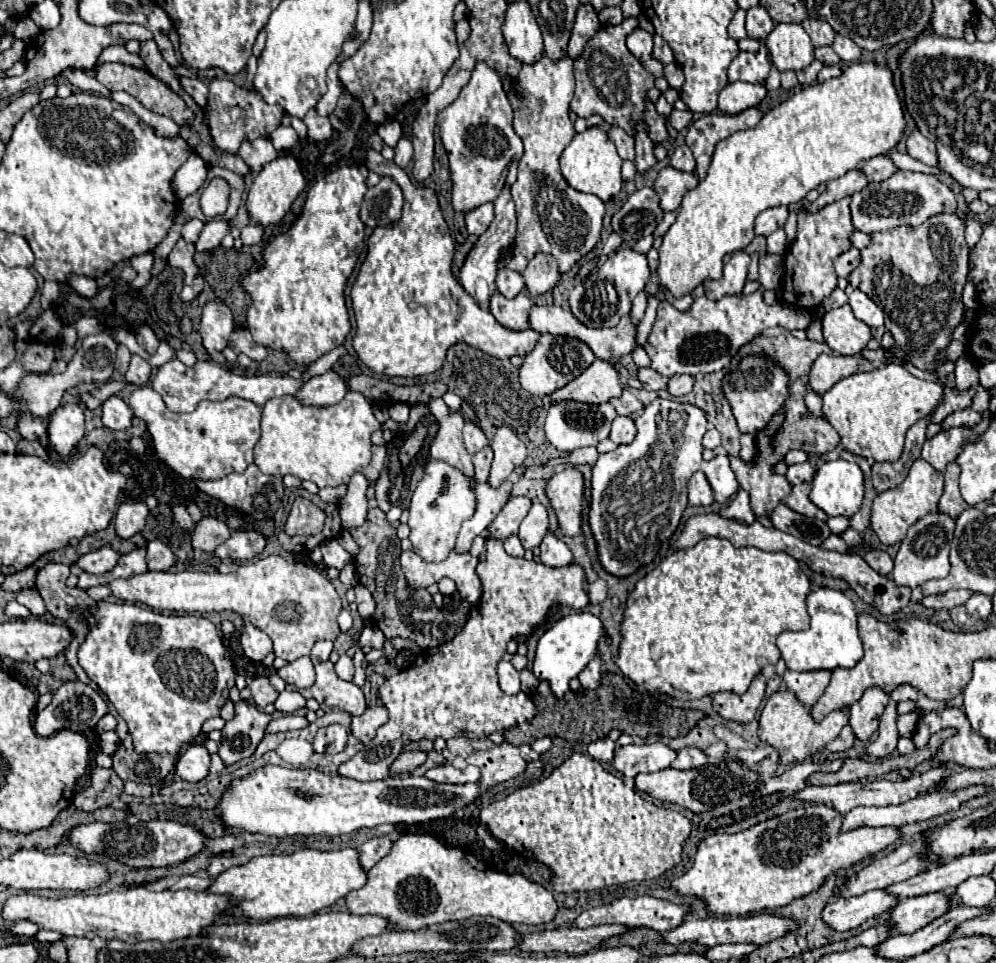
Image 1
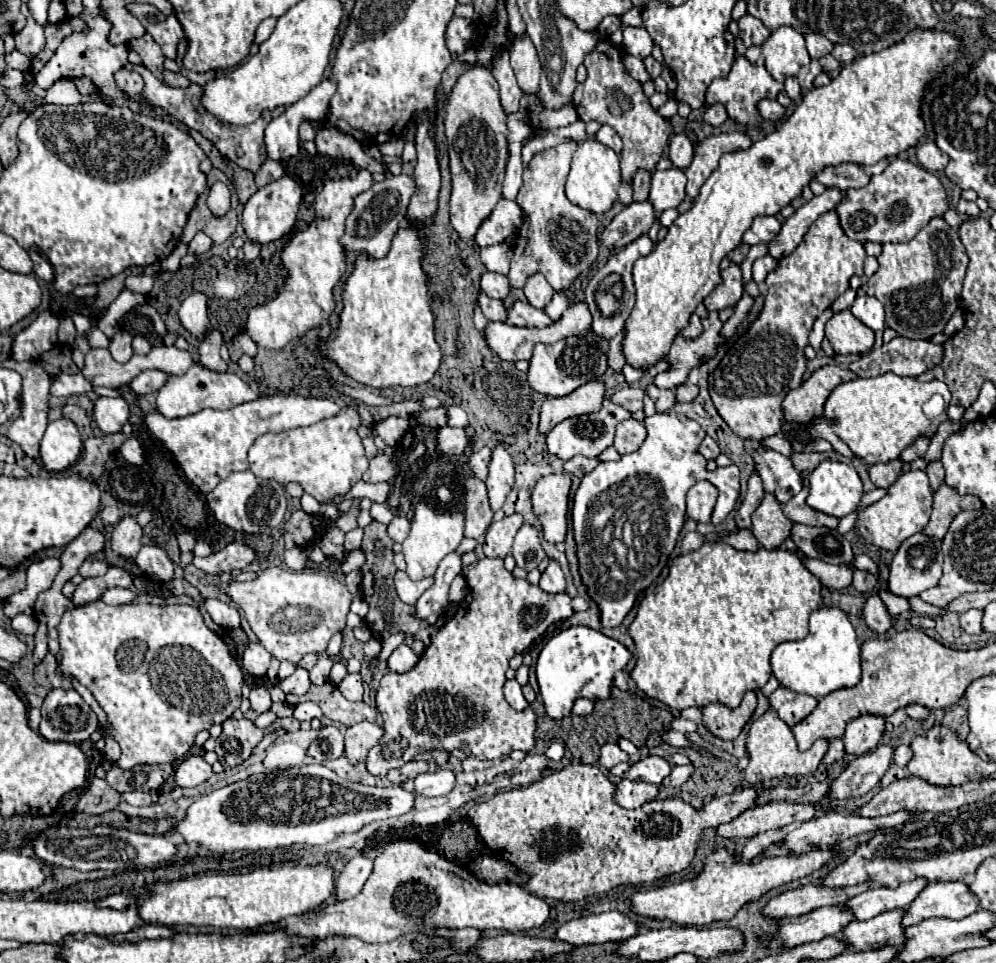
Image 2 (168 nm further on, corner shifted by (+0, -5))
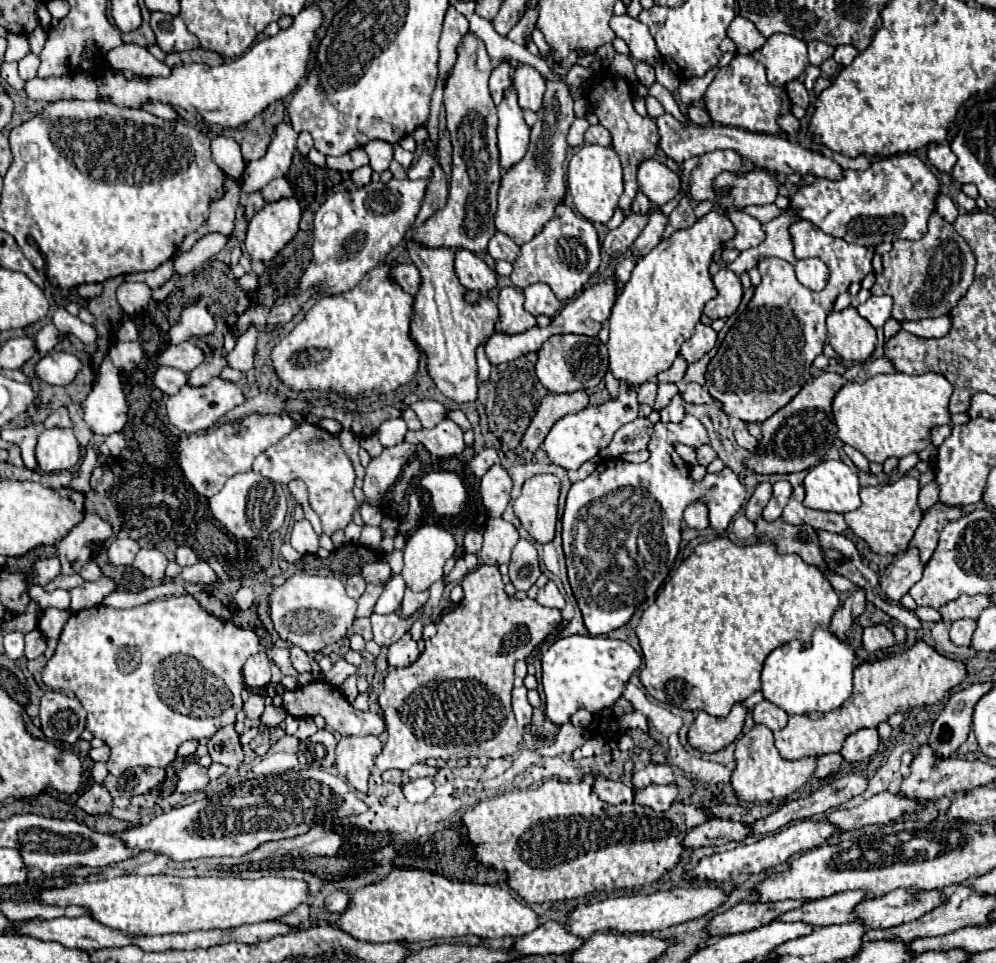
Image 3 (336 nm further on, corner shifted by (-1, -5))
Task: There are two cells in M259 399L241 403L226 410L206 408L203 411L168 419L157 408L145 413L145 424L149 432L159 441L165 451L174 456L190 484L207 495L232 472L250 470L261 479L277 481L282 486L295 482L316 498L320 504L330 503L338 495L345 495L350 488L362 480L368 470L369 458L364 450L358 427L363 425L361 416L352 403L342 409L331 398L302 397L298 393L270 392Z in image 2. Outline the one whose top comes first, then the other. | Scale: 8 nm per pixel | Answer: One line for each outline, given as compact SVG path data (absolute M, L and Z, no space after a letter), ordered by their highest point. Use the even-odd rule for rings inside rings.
M270 392L259 399L241 403L226 410L206 408L203 411L168 419L157 408L145 413L149 432L165 451L174 456L190 484L207 495L232 472L249 470L248 450L261 435L280 433L296 427L318 423L322 419L337 416L341 408L331 398L302 397L298 393Z
M349 403L337 416L318 423L261 435L248 450L249 470L261 479L271 479L282 486L290 482L298 483L320 504L330 503L335 496L350 491L368 470L369 458L363 439L358 434L361 425L363 422L357 408Z

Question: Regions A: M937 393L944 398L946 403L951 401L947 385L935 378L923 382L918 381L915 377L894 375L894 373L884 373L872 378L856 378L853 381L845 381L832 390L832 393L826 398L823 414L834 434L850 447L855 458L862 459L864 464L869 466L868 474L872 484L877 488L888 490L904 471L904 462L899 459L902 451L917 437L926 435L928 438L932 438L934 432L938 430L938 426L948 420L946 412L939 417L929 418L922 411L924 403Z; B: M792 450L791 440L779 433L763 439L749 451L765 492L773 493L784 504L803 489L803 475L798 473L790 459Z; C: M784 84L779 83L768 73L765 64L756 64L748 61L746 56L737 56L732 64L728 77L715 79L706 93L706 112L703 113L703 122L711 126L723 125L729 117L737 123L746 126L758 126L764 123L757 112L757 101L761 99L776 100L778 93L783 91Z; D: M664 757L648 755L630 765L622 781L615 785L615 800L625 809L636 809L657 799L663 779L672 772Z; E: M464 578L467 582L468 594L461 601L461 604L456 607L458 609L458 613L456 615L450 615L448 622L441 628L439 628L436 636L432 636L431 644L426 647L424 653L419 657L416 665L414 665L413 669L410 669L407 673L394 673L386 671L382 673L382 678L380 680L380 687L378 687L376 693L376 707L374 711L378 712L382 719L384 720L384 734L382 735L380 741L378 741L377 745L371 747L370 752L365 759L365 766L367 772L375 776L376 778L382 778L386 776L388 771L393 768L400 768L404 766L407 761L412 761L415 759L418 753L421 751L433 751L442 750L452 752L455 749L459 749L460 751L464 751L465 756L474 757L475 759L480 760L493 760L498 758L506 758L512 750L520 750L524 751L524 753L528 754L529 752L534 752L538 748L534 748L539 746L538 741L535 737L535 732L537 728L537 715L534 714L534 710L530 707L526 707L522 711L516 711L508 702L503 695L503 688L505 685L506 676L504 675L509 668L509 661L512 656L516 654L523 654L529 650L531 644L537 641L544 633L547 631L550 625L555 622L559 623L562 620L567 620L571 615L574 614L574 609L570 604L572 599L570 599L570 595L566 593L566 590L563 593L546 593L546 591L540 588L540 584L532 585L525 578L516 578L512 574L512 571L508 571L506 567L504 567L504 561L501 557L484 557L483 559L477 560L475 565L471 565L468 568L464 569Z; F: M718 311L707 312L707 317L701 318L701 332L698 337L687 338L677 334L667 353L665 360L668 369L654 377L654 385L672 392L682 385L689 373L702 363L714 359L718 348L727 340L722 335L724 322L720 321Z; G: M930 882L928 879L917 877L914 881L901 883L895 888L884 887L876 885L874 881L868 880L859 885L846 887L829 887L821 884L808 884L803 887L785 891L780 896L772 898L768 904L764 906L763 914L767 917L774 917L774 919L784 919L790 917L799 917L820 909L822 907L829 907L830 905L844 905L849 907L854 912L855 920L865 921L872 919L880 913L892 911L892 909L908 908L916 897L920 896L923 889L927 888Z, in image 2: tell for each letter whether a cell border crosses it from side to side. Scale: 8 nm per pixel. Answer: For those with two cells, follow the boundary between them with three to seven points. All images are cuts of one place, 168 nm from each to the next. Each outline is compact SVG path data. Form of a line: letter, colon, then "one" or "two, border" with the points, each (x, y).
A: two, border (898, 459), (893, 458), (888, 462), (878, 462), (869, 466)
B: two, border (759, 443), (774, 450), (789, 458)
C: two, border (707, 106), (714, 102), (721, 102), (725, 106), (728, 117)
D: two, border (624, 777), (632, 780), (646, 780), (660, 785)
E: one
F: one
G: two, border (875, 885), (856, 894), (844, 903)

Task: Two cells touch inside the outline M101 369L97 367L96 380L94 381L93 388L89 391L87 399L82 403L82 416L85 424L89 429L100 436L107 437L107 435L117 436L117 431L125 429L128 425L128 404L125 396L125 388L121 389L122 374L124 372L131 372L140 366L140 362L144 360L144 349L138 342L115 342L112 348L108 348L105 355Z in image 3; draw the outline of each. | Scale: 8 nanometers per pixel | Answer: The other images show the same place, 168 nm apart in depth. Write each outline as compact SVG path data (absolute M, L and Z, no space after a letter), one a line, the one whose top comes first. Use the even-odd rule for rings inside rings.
M115 342L112 348L108 348L106 355L109 356L113 365L119 369L120 373L131 372L140 366L144 360L144 349L138 342Z
M103 355L101 369L97 367L96 380L82 403L82 416L89 429L100 436L117 436L117 431L128 425L128 404L125 388L121 389L122 373L109 356Z

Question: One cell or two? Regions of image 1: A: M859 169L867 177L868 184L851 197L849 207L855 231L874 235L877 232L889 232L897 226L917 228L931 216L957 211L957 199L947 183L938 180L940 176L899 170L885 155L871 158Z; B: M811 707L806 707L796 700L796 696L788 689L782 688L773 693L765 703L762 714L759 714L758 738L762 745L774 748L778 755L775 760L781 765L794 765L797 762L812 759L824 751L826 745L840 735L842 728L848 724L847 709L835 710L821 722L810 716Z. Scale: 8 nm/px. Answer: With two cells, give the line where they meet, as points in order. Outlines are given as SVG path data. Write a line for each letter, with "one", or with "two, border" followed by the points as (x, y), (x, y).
A: two, border (898, 168), (885, 179), (868, 183)
B: one

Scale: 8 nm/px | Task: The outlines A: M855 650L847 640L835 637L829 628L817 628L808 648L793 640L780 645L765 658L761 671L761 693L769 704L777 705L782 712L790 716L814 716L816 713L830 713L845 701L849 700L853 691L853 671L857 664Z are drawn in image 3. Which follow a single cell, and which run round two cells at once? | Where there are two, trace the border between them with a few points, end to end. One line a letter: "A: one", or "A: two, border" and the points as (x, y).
A: one

